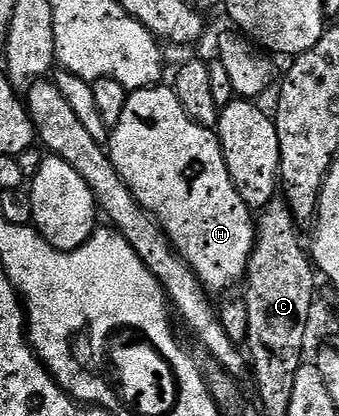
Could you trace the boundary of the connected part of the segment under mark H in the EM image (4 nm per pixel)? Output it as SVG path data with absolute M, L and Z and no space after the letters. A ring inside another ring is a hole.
M155 86L152 88L141 88L130 93L128 102L124 106L124 114L120 114L120 122L114 127L108 137L108 151L110 161L116 166L116 170L120 174L120 178L128 186L128 190L132 190L132 194L136 198L136 202L140 202L142 208L147 208L149 212L158 219L158 225L165 230L166 236L170 239L170 245L180 253L186 260L186 265L196 274L196 278L202 287L211 294L217 292L226 292L229 288L234 288L243 283L246 279L246 267L250 261L250 255L254 249L254 230L256 227L255 217L252 215L251 208L246 205L244 198L240 198L240 194L236 190L236 186L232 182L232 178L228 174L228 166L224 162L224 154L222 147L218 141L218 134L215 129L205 128L196 122L192 122L192 118L188 118L188 114L184 110L184 106L180 106L180 98L176 98L173 87Z

